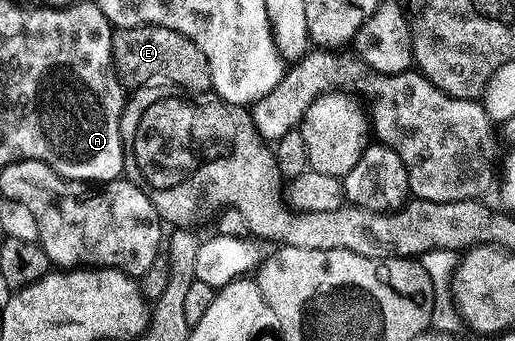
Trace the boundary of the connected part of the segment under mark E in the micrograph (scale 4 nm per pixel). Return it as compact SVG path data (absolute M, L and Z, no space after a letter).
M138 25L128 29L115 29L111 38L115 72L119 74L119 80L124 86L138 87L168 81L171 85L180 85L180 90L192 95L206 93L211 89L209 63L205 55L201 55L197 43L185 39L185 35L169 31L169 27Z

